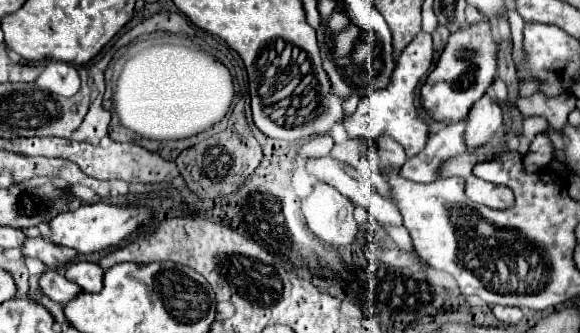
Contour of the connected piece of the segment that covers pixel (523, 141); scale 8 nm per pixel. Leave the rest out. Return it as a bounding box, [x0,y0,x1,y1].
[518,116,548,157]

